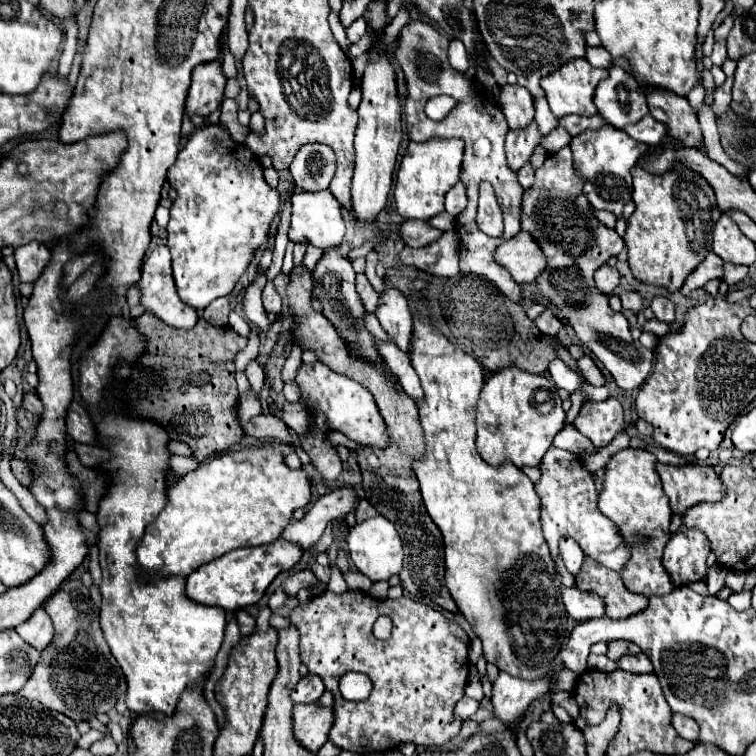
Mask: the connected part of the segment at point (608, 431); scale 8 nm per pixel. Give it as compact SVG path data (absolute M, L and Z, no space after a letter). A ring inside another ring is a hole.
M608 397L600 403L590 401L580 409L574 427L586 435L594 447L604 447L614 439L618 431L624 429L622 403L616 397Z

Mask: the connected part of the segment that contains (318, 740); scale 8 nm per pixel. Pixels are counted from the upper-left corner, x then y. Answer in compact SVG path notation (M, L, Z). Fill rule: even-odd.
M318 701L312 705L294 705L292 719L296 739L306 749L316 753L328 741L328 733L334 721L334 709L324 707Z

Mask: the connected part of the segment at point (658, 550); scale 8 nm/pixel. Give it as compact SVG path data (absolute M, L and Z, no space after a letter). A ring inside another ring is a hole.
M642 449L618 451L606 465L602 493L598 497L598 509L618 527L624 545L632 553L624 569L620 569L624 585L632 593L644 597L672 593L676 585L672 585L672 577L668 577L668 571L662 565L662 549L670 537L672 509L660 485L656 457Z

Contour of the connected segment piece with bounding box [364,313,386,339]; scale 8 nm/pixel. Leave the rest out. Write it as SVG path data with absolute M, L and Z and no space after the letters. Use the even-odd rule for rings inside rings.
M366 313L366 315L364 315L364 323L366 323L366 329L368 329L372 335L376 335L378 339L386 339L386 333L382 331L378 319L376 319L372 313Z

